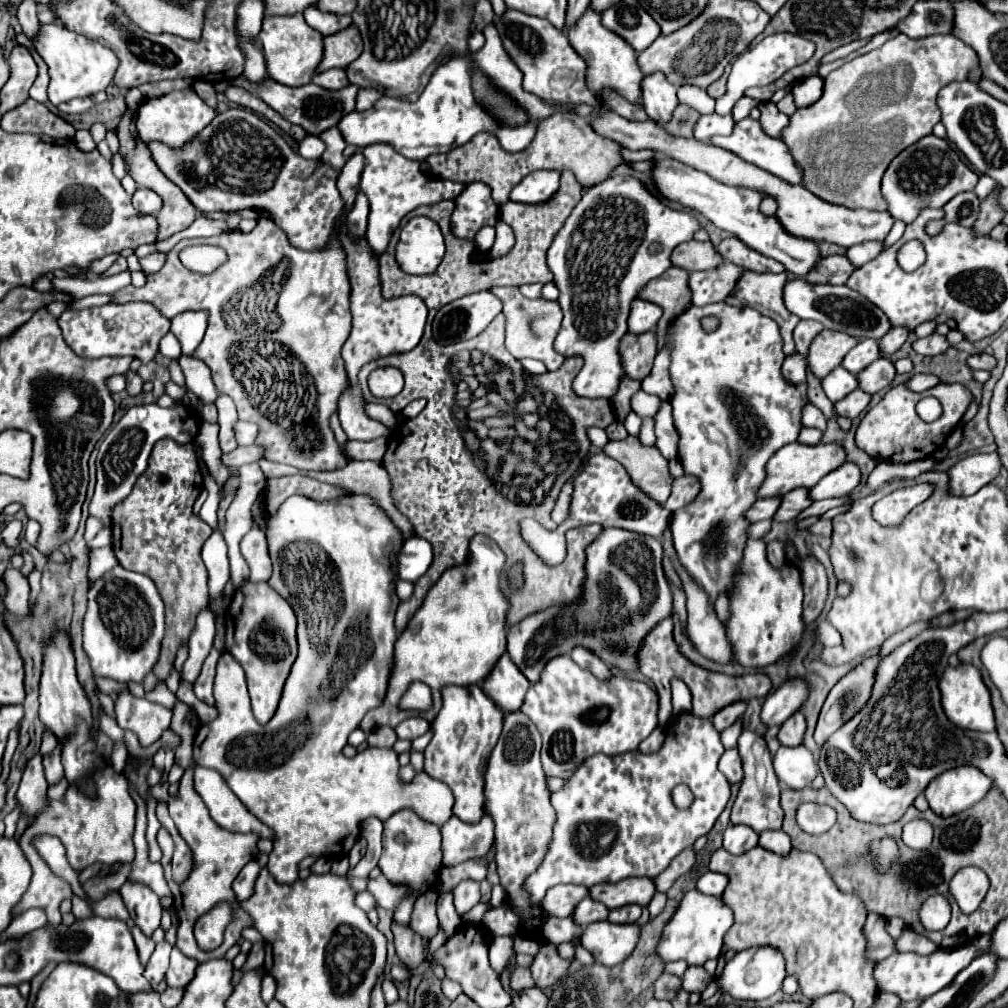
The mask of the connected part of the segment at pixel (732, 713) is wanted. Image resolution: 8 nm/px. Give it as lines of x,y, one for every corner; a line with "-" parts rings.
737,702
737,704
729,704
725,706
723,710
719,710
715,716
713,716
713,726
717,732
723,732
725,728
729,728
737,718
741,718
741,714
745,712
747,704
745,702

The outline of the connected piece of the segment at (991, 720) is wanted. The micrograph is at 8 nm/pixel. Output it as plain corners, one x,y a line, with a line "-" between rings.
959,664
957,668
947,666
941,680
941,706
945,710
945,716
963,730
981,730
981,732
993,732
995,730
995,716
991,708
989,690
983,686
981,672
973,664

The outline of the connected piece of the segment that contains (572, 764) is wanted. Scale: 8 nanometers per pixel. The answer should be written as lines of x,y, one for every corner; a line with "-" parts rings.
569,656
553,658
549,666
545,666
541,674
541,682
533,684
525,696
525,702
521,706
521,712
529,716
529,720
537,726
537,730
543,736
543,750
541,750
541,762
543,770
547,776
561,776
561,778
571,778
573,772
589,758
595,754
623,754
637,750
641,740
645,740
653,728
657,726
657,692
637,680
629,680
623,676
613,676
609,682
597,680
593,674
587,670
579,668

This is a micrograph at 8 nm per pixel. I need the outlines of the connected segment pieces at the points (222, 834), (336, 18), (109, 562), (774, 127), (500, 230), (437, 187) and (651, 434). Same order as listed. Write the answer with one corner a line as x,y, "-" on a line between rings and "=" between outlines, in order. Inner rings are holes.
187,774
187,782
189,784
179,785
178,793
176,796
169,797
168,810
172,820
175,823
181,838
187,842
187,846
193,852
193,868
187,876
187,880
183,880
181,884
177,884
172,880
172,867
171,861
174,854
174,841
170,833
161,827
157,833
156,840
162,851
161,865
164,869
164,876
168,882
169,888
173,896
173,908
177,912
179,918
179,930
177,930
177,948
187,954
189,958
195,958
197,962
209,962
213,958
223,958
225,952
237,944
237,940
241,938
241,930
251,926
251,918
247,914
243,914
243,910
239,908
235,894
233,894
233,880
237,878
237,874
241,872
241,868
253,860
257,856
257,836
247,836
247,834
233,834
221,826
217,826
217,822
213,822
213,818
209,816
207,806
201,802
199,794
193,790
193,778
-
221,900
227,900
235,906
235,920
227,926
225,930
225,940
217,950
211,952
203,952
195,938
193,938
193,926
197,922
197,918
201,914
205,914
209,908
213,908
215,904
219,904
=
309,4
303,10
303,16
307,20
309,26
313,26
315,30
319,30
323,36
335,34
343,28
347,28
351,24
351,16
349,14
333,14
333,12
323,12
319,10
315,4
=
111,546
93,550
91,560
89,560
89,570
87,570
87,582
93,584
95,580
99,580
103,576
103,572
111,570
115,564
117,564
117,558
115,558
=
763,102
763,104
759,104
759,110
761,110
761,120
759,122
761,122
763,130
769,136
781,140
781,132
789,126
789,116
779,112
775,102
=
503,220
497,222
495,230
497,230
497,238
495,238
495,244
493,244
493,248
491,248
489,254
491,256
503,256
513,246
515,236
513,236
513,230
=
373,144
363,148
363,156
367,160
365,170
361,174
361,192
369,198
369,226
365,232
365,240
373,254
381,256
387,250
389,238
393,230
399,226
399,220
423,204
439,204
443,200
457,198
465,184
435,178
427,172
421,172
421,162
413,162
393,150
389,144
=
654,418
653,422
651,422
651,426
645,422
642,423
642,427
640,430
639,440
643,445
651,446
656,441
655,431
654,431

